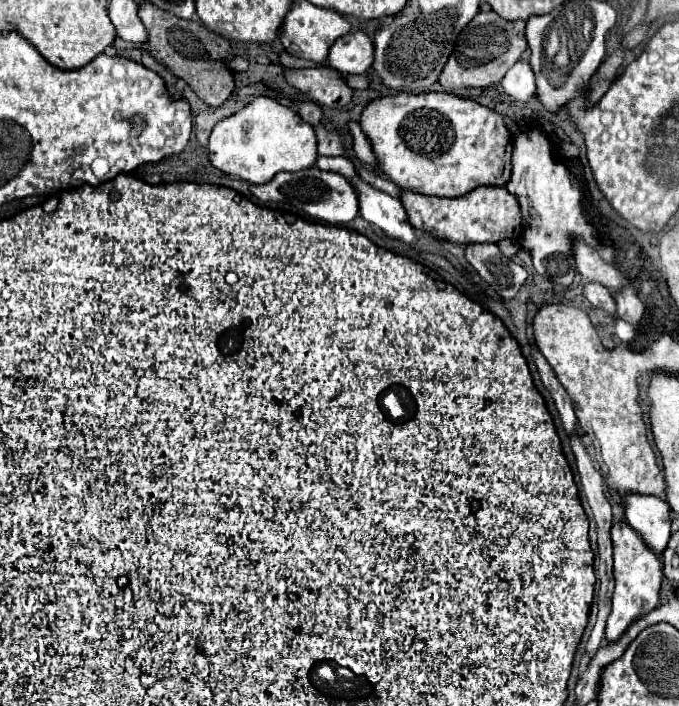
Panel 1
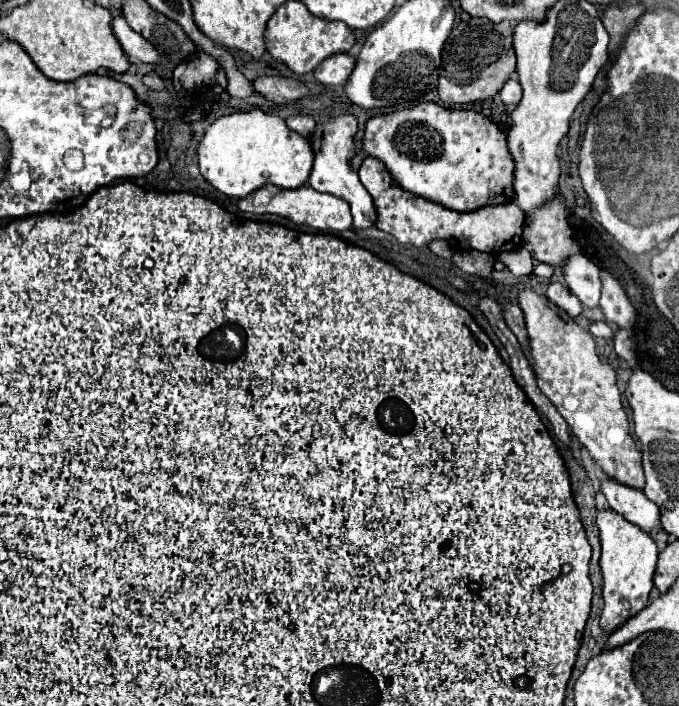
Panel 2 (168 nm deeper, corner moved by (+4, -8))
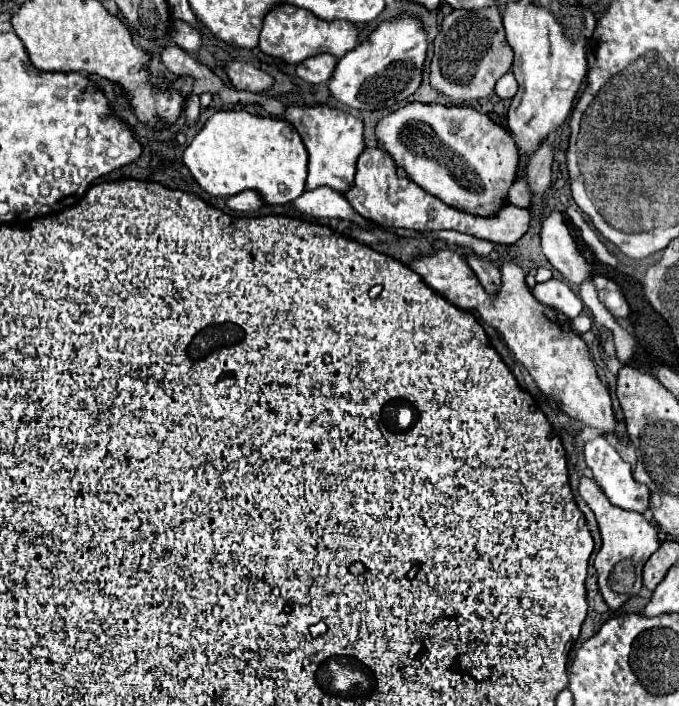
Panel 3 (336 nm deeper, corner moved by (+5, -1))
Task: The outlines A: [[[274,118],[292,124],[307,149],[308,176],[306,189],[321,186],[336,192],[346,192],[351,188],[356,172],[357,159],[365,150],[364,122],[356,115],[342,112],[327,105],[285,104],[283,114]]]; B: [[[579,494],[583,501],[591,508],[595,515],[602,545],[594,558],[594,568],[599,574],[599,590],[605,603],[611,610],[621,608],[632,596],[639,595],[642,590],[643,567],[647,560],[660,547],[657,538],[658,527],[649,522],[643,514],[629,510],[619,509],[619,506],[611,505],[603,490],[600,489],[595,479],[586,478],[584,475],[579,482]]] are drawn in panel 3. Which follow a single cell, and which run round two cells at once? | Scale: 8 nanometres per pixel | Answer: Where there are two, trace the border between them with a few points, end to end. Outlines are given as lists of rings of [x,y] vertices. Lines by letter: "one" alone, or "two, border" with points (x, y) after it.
A: one
B: one

